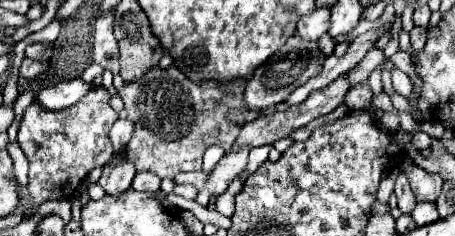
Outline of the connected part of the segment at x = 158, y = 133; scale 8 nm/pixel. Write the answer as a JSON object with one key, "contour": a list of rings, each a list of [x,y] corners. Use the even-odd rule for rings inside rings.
{"contour":[[[178,67],[168,69],[152,69],[146,73],[140,81],[124,83],[122,89],[118,89],[118,95],[124,101],[124,109],[128,113],[128,119],[136,123],[134,135],[128,143],[126,155],[134,161],[136,171],[150,171],[158,175],[160,179],[170,177],[174,179],[180,171],[198,171],[202,169],[202,155],[210,145],[220,145],[224,151],[228,151],[240,131],[238,125],[226,121],[226,113],[234,107],[246,107],[242,93],[244,93],[244,79],[230,79],[230,81],[202,81],[192,83]]]}

